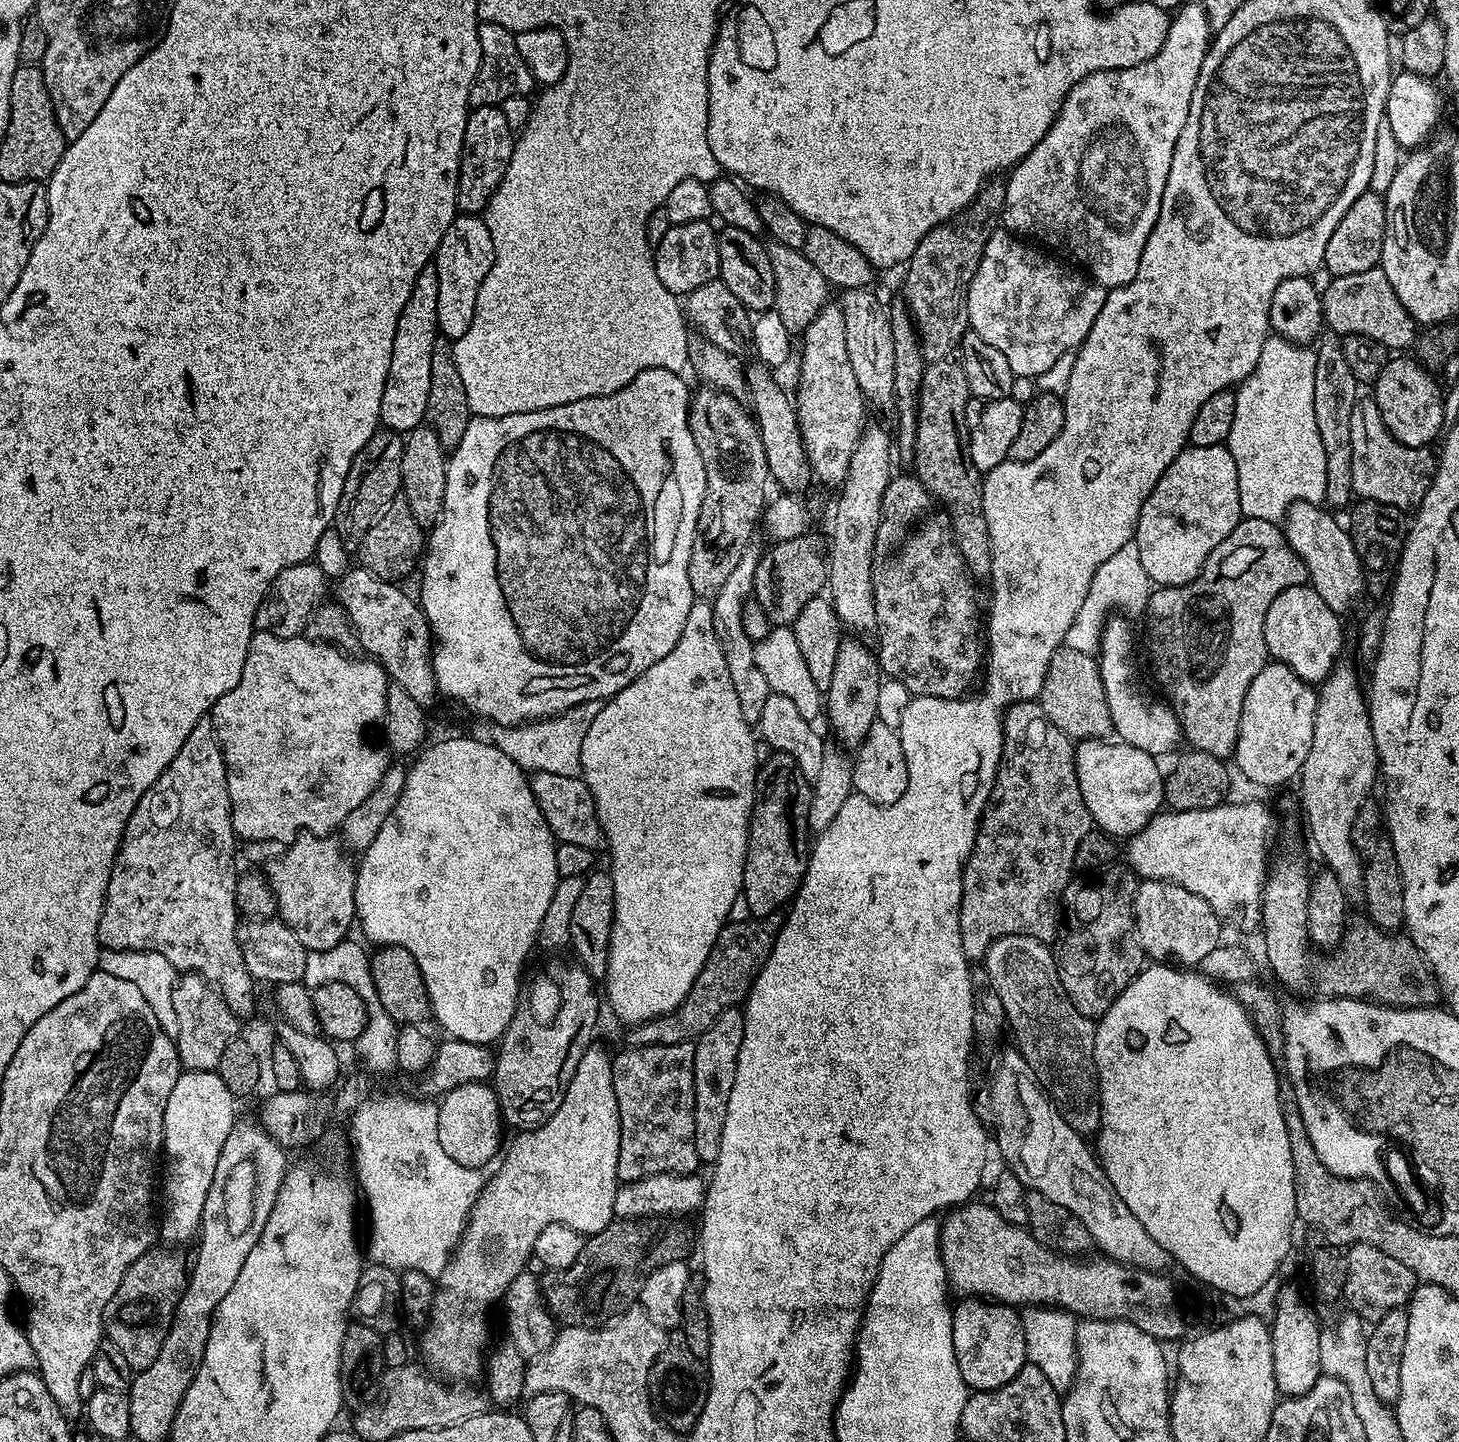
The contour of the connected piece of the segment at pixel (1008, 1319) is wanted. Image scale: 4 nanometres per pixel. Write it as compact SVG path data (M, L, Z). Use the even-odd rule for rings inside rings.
M964 1298L961 1299L961 1304L959 1305L958 1303L953 1307L952 1310L952 1333L954 1334L954 1358L958 1358L958 1370L962 1374L962 1378L964 1379L965 1382L968 1383L969 1389L975 1390L977 1392L985 1392L986 1390L994 1390L998 1386L1006 1386L1006 1382L1010 1382L1010 1378L1014 1378L1014 1374L1018 1374L1018 1370L1022 1370L1022 1366L1024 1363L1027 1361L1028 1355L1026 1354L1026 1334L1022 1330L1022 1322L1020 1321L1020 1312L1017 1311L1013 1305L1010 1304L1001 1304L997 1301L994 1300L989 1300L987 1298Z

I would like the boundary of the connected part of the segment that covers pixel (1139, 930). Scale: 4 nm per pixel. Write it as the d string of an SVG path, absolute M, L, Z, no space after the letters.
M1141 879L1137 883L1132 917L1136 920L1136 936L1145 957L1156 962L1172 961L1180 966L1199 966L1210 950L1222 944L1222 921L1213 908L1198 894L1190 894L1190 890L1168 880Z

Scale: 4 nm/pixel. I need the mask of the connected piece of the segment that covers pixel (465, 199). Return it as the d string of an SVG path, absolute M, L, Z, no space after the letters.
M491 104L469 111L456 191L456 206L461 213L480 214L488 207L494 190L498 190L506 174L506 166L510 166L513 143L514 130L506 126L506 117L500 107Z

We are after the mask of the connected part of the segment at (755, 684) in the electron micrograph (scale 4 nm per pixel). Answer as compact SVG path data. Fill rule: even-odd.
M747 550L742 554L741 561L728 576L722 590L712 598L712 613L714 614L714 634L722 648L722 658L726 660L726 670L730 670L730 682L734 682L734 691L738 693L738 706L742 706L742 718L753 726L759 725L762 718L762 706L766 706L766 698L772 695L772 690L766 682L765 675L755 661L755 643L746 634L746 626L742 626L744 606L753 599L752 587L756 581L757 553Z

